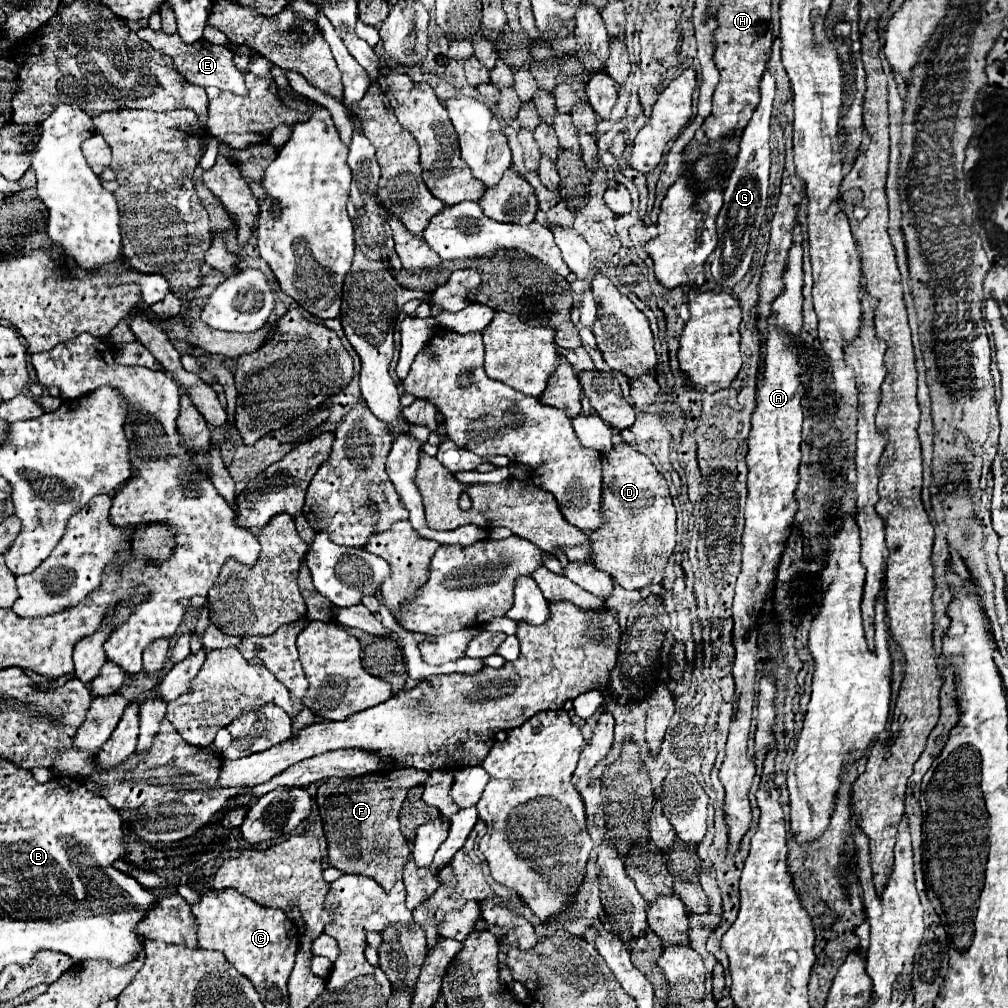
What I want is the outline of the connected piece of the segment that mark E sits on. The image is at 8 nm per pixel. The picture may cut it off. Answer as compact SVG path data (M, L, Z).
M138 28L138 36L142 40L146 40L150 46L154 46L156 50L160 50L162 54L172 56L176 70L188 80L188 84L196 84L196 86L216 86L220 90L230 90L234 94L244 94L246 92L246 84L244 84L244 74L234 66L232 62L232 52L226 46L218 46L212 44L208 40L198 40L196 44L186 44L180 40L178 32L174 34L166 34L162 30L152 30L152 28Z

